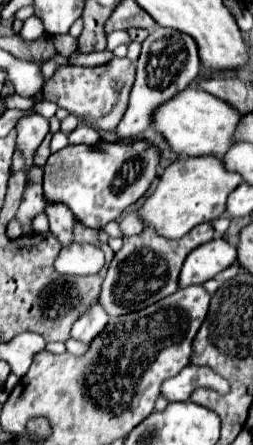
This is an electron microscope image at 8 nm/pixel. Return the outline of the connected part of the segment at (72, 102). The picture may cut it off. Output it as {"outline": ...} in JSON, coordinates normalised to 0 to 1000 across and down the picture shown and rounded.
{"outline":[[[447,133],[399,151],[249,146],[170,191],[162,213],[186,227],[225,231],[241,245],[265,245],[273,254],[336,267],[360,285],[447,294],[502,245],[502,222],[526,182],[534,182],[534,146],[510,133]]]}

